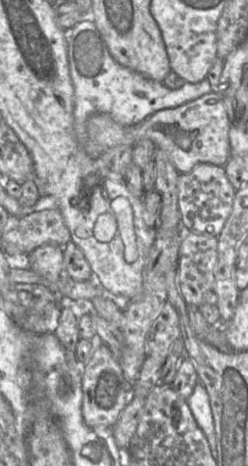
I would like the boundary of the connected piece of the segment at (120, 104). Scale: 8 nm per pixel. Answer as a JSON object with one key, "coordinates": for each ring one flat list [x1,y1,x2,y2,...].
{"coordinates":[[90,18,81,19,72,29,66,32,68,63,74,88,74,130,78,142,82,145,86,153,94,159,100,157,104,151,110,148,100,146,90,138,87,132,87,120,92,114,107,113,120,125,131,126,145,120,157,111,178,107,212,91,208,78,198,83,185,82,178,89,170,89,166,87,163,82,152,80,120,65,110,55,101,34]]}

